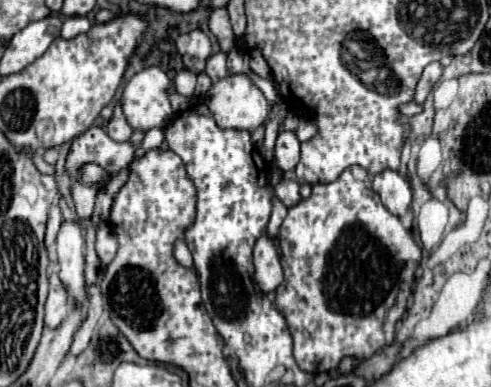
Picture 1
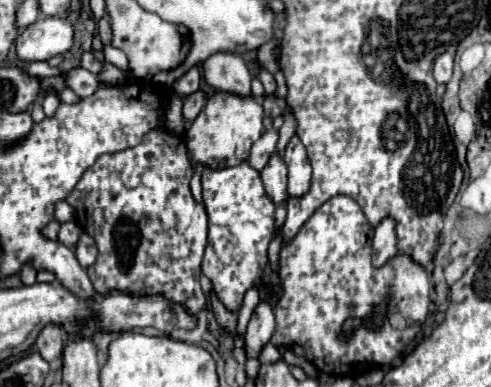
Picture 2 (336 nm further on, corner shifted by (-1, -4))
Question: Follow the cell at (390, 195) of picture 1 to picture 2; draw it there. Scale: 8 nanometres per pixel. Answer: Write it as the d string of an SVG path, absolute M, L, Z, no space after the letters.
M387 216L375 228L375 236L373 236L373 266L385 264L385 260L393 258L395 254L397 254L395 220Z

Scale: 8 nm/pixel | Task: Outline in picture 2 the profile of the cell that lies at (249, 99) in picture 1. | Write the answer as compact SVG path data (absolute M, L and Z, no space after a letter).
M215 92L205 110L199 112L195 122L187 130L187 146L195 162L201 162L211 168L237 166L249 160L249 150L253 142L263 132L263 106L253 96L241 96L231 92Z

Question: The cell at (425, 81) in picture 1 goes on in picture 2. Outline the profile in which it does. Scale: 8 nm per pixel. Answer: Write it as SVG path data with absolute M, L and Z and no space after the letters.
M445 52L435 60L435 66L433 66L433 76L437 84L447 84L451 80L451 72L453 72L453 56Z

